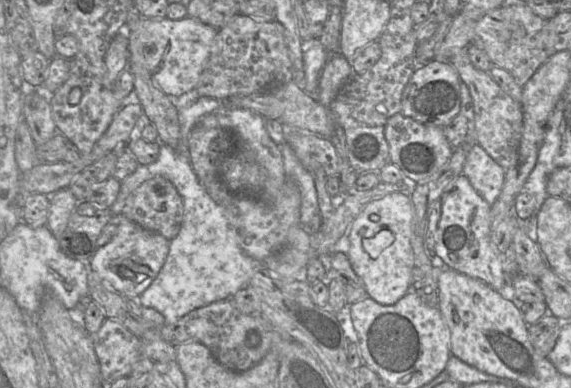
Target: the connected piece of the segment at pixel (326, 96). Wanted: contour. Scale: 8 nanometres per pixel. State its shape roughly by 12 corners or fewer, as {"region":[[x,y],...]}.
{"region":[[342,54],[329,59],[319,80],[318,98],[329,107],[353,73]]}

